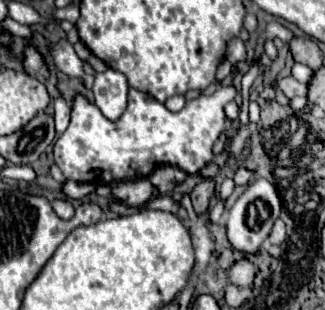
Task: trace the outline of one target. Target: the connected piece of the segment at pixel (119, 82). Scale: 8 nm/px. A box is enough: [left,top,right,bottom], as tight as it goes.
[94,68,128,120]

